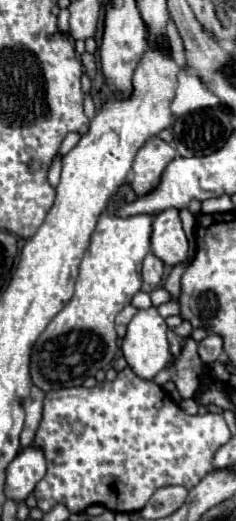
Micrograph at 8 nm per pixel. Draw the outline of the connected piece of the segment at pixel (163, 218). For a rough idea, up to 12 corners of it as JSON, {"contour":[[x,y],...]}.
{"contour":[[178,210],[154,216],[150,248],[168,266],[186,260]]}

